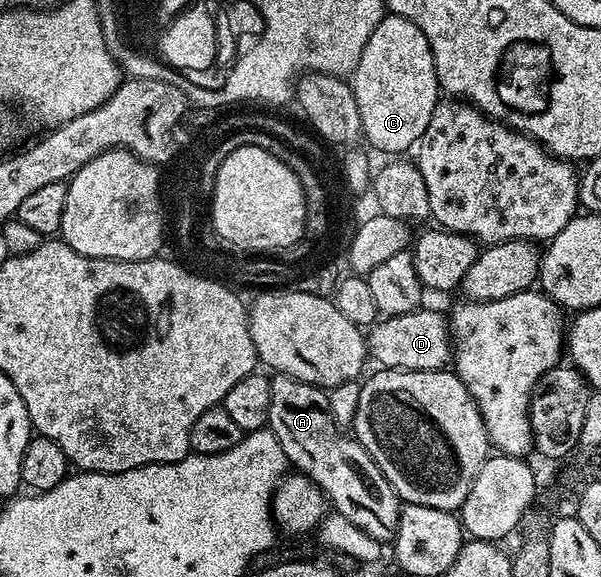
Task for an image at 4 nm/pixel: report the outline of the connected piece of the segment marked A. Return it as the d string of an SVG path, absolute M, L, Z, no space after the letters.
M274 374L269 384L271 385L271 409L267 427L275 433L279 445L283 445L286 460L292 466L294 463L297 466L294 468L300 474L312 480L321 491L325 492L336 514L347 517L347 521L359 525L359 529L363 529L365 533L375 537L383 545L396 539L403 501L397 496L397 490L389 484L376 461L365 452L363 445L357 442L356 438L348 434L345 436L341 432L344 430L329 412L328 394L313 383L304 383L290 375Z

